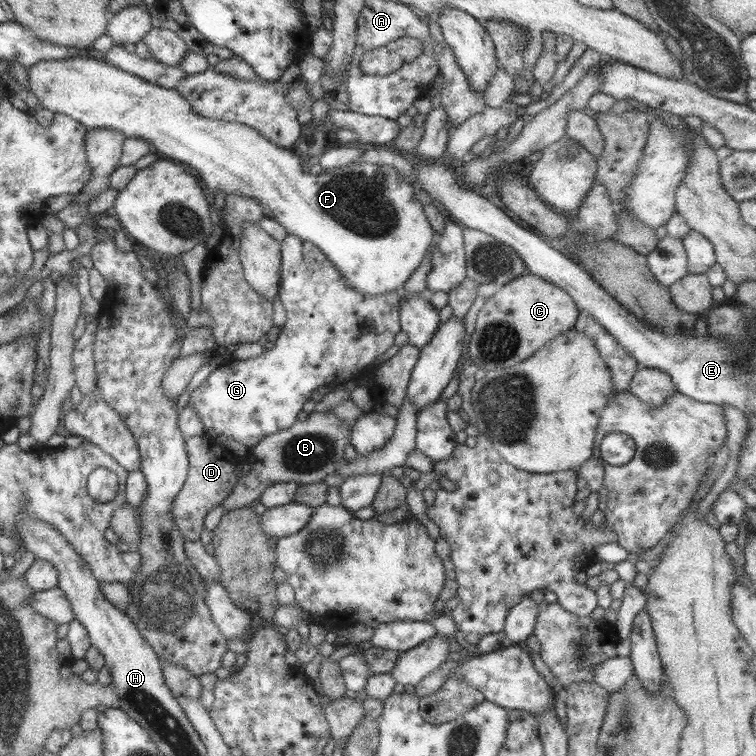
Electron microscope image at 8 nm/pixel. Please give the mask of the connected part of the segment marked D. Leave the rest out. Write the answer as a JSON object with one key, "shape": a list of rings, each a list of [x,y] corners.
{"shape":[[[197,435],[184,439],[188,456],[188,472],[181,490],[175,495],[168,508],[174,525],[185,541],[199,540],[199,532],[204,529],[203,517],[208,510],[219,505],[237,482],[233,472],[233,456],[209,436]]]}

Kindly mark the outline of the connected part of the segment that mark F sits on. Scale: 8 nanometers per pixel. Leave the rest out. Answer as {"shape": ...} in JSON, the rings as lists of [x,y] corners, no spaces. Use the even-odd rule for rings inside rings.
{"shape":[[[82,55],[73,57],[67,57],[57,60],[44,60],[34,62],[31,66],[26,67],[27,72],[27,92],[30,92],[39,101],[40,107],[46,108],[54,113],[65,114],[80,122],[87,129],[92,128],[112,128],[118,130],[125,138],[137,137],[145,139],[150,145],[153,145],[155,150],[161,152],[163,156],[167,156],[167,159],[177,160],[177,162],[185,162],[189,171],[198,172],[205,183],[206,191],[212,192],[213,195],[217,193],[223,193],[225,196],[229,194],[237,194],[237,196],[245,196],[245,198],[253,198],[257,200],[257,204],[261,206],[264,216],[269,216],[273,220],[277,220],[285,232],[289,232],[291,236],[295,238],[301,238],[301,240],[311,242],[313,246],[317,246],[325,258],[339,270],[339,274],[346,278],[348,285],[358,290],[364,295],[378,295],[387,293],[389,291],[398,291],[404,282],[411,277],[411,274],[417,269],[417,266],[421,263],[421,260],[425,258],[427,249],[431,246],[433,230],[427,222],[427,218],[423,212],[423,206],[421,202],[413,196],[413,188],[407,181],[403,181],[399,177],[399,173],[393,169],[390,165],[374,165],[373,167],[368,163],[358,164],[357,162],[349,163],[339,168],[333,168],[321,172],[319,174],[310,174],[305,172],[300,167],[299,157],[294,153],[292,148],[281,148],[275,146],[272,142],[269,142],[265,137],[258,133],[258,130],[251,128],[245,124],[239,124],[238,122],[229,122],[228,120],[219,120],[218,118],[205,118],[195,114],[189,103],[173,88],[166,89],[161,86],[145,82],[141,78],[137,78],[134,74],[129,74],[119,67],[115,68],[110,64],[107,64],[104,60],[96,60],[95,58],[89,58]]]}

